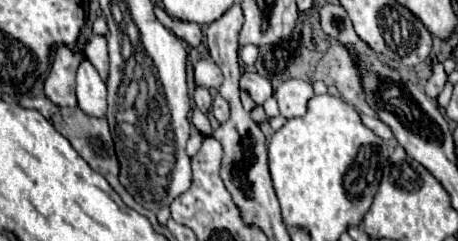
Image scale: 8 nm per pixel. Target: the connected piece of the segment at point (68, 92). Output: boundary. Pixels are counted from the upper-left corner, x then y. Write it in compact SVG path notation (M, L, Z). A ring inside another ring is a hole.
M57 45L51 55L51 67L43 83L45 97L59 107L77 107L75 99L75 73L83 61L81 51L73 51L67 45Z

